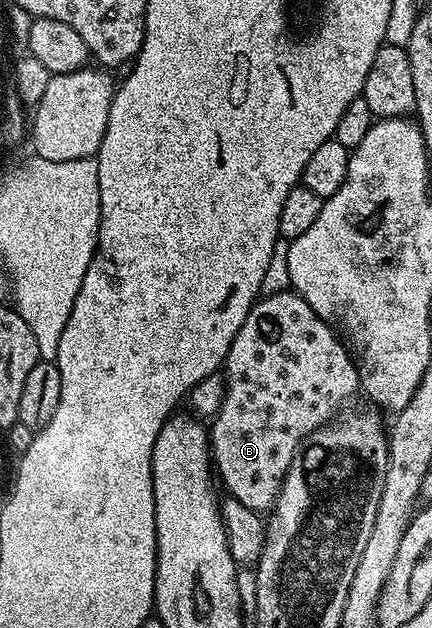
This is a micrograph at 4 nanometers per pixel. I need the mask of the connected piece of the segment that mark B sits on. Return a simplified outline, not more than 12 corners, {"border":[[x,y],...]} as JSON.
{"border":[[299,293],[255,301],[209,426],[225,492],[273,506],[360,389]]}

